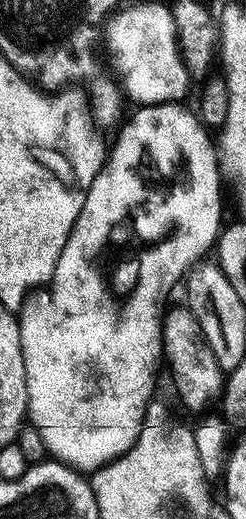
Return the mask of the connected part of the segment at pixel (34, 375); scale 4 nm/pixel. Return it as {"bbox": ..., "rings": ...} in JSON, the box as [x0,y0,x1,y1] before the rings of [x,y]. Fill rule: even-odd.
{"bbox":[18,102,224,474],"rings":[[[178,102],[139,107],[130,125],[128,120],[117,133],[118,145],[114,148],[115,158],[126,168],[138,168],[142,164],[142,156],[150,156],[162,179],[162,185],[153,193],[155,198],[162,200],[162,212],[158,212],[158,220],[162,220],[162,224],[142,224],[138,232],[130,232],[130,212],[122,212],[117,206],[102,208],[103,181],[94,180],[86,191],[84,206],[70,232],[49,290],[35,291],[20,310],[18,325],[28,386],[29,419],[33,427],[41,431],[46,451],[55,461],[86,474],[118,459],[138,442],[146,408],[155,395],[158,363],[161,365],[164,360],[162,321],[168,304],[166,295],[177,284],[179,287],[183,283],[184,277],[205,257],[202,255],[209,248],[211,251],[215,247],[218,233],[224,227],[222,180],[218,177],[220,156],[215,141],[212,136],[210,140],[211,133],[199,117],[181,107],[184,106]],[[102,256],[113,257],[118,264],[116,284],[127,288],[119,308],[109,292],[111,285],[100,274],[98,259]],[[96,311],[101,318],[94,319]]]}

